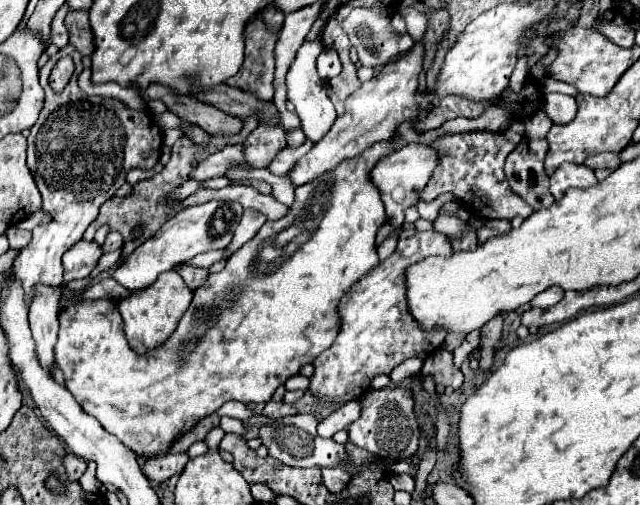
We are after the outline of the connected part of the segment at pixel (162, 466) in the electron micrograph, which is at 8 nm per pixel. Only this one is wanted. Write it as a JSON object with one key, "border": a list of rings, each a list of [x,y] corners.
{"border":[[[167,454],[167,456],[159,456],[151,462],[145,464],[143,472],[149,480],[157,482],[157,484],[163,484],[167,482],[171,476],[175,474],[181,474],[185,464],[187,464],[189,456],[187,454]]]}

